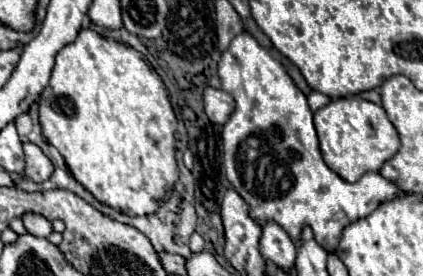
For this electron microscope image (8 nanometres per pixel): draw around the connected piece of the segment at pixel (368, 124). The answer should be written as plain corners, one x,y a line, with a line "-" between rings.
340,98
314,112
314,126
320,140
324,162
346,182
356,182
366,172
378,172
380,166
400,148
398,132
382,106
362,98

